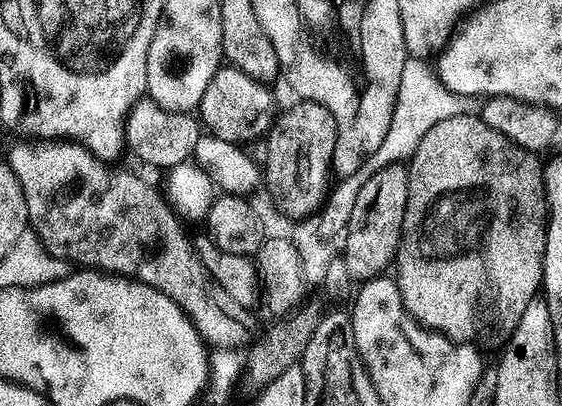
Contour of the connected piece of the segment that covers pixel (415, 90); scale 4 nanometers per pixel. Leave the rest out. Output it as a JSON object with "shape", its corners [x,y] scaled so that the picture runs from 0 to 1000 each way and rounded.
{"shape":[[[742,155],[731,175],[714,185],[714,202],[706,217],[706,249],[699,259],[696,303],[689,313],[689,333],[681,333],[681,352],[674,352],[674,372],[667,372],[649,394],[648,414],[657,426],[674,421],[690,406],[726,399],[735,384],[738,362],[746,357],[746,342],[774,313],[788,293],[802,293],[810,283],[824,283],[840,271],[843,241],[811,229],[795,217],[785,192],[778,187],[769,167],[754,170],[754,158]]]}

